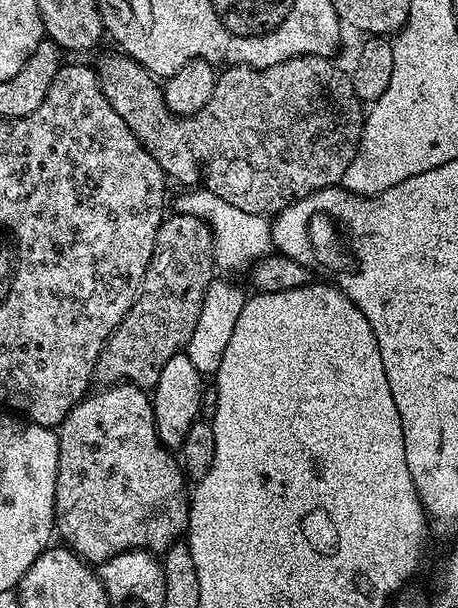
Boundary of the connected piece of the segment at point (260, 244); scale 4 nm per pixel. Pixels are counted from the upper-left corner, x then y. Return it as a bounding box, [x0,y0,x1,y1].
[176,189,273,269]

